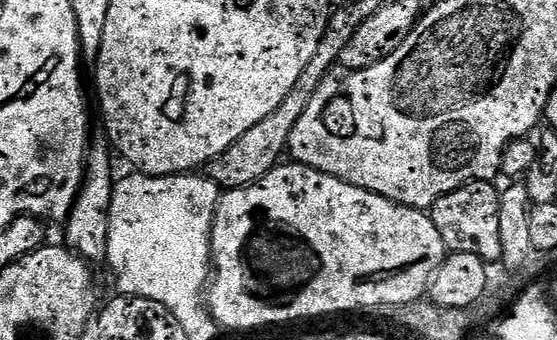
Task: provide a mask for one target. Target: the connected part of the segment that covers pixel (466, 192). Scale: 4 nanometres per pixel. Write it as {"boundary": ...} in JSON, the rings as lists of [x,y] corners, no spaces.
{"boundary":[[[475,180],[473,184],[462,186],[434,202],[430,209],[430,215],[434,226],[438,226],[438,234],[442,234],[442,242],[448,247],[449,253],[465,252],[466,254],[478,254],[478,258],[489,262],[496,262],[503,254],[501,227],[499,225],[499,210],[501,193],[495,183],[486,180]]]}

